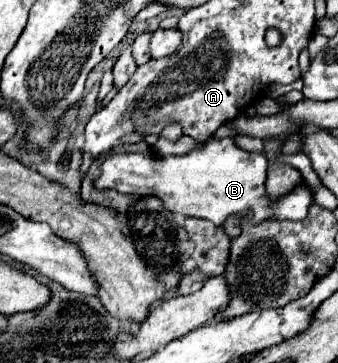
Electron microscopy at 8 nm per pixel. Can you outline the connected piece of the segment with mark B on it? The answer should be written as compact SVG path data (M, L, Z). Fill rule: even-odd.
M233 138L223 140L207 140L203 150L191 150L185 156L163 156L161 160L153 162L149 156L143 154L117 154L109 156L103 162L101 176L95 182L97 188L111 188L121 194L137 194L137 196L157 196L165 202L165 208L171 212L179 212L183 216L195 216L211 220L213 224L223 226L225 218L229 214L243 214L245 210L253 210L253 222L261 222L267 218L279 218L279 220L303 220L307 216L307 208L313 202L311 188L301 184L291 194L283 196L277 202L271 202L265 198L265 156L255 152L245 152L235 146Z

